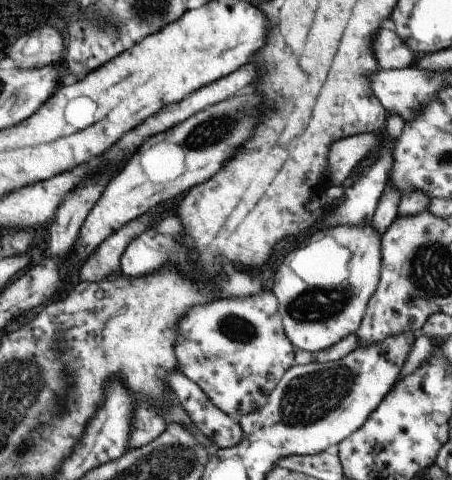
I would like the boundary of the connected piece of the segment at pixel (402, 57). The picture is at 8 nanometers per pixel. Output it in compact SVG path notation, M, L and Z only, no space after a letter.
M389 28L377 32L377 38L373 40L373 52L383 70L403 69L415 63L414 53L405 48L405 44Z

